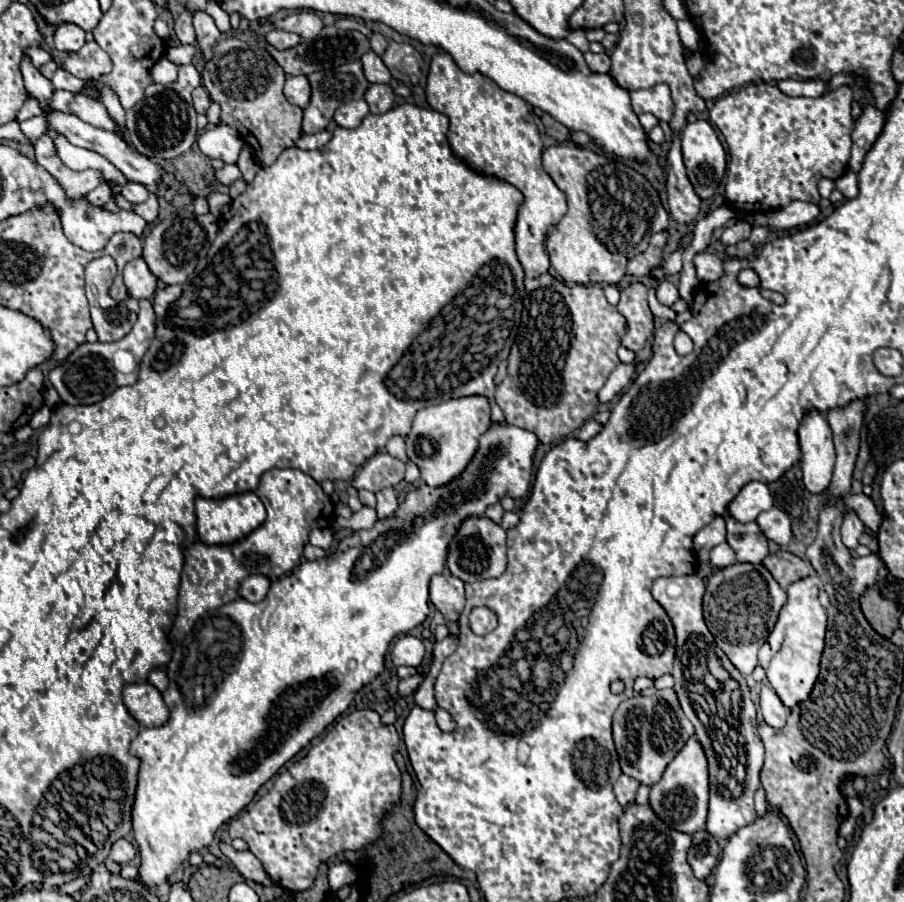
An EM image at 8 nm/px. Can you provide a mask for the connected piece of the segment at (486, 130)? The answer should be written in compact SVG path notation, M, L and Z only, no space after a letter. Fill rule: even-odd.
M449 53L433 55L425 93L429 105L449 117L447 139L453 153L467 161L473 169L509 181L525 195L515 225L517 255L525 269L525 277L539 277L547 273L549 255L545 249L545 237L565 215L567 203L563 191L541 165L543 143L527 101L503 91L483 73L463 73Z

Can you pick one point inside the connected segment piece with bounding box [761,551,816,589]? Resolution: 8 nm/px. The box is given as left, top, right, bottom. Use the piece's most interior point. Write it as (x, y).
(784, 566)

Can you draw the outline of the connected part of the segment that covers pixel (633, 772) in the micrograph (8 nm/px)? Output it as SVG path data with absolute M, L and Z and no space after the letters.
M673 689L655 691L651 697L625 699L613 715L613 739L619 753L619 763L625 775L651 787L657 783L673 757L691 739L693 725L685 717Z

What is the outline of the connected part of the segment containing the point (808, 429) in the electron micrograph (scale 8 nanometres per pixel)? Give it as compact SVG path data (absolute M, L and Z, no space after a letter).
M809 411L797 429L801 449L803 483L809 491L821 493L827 489L833 475L835 449L827 419L819 411Z

